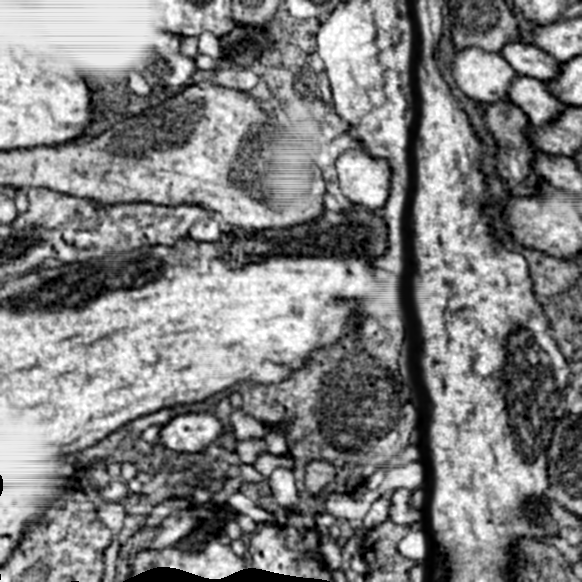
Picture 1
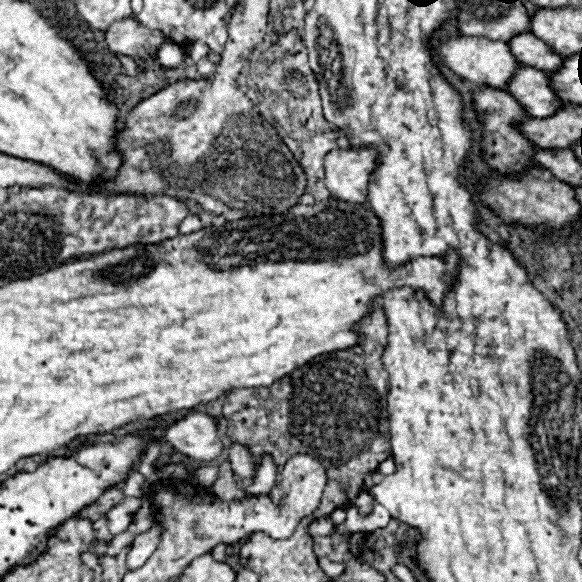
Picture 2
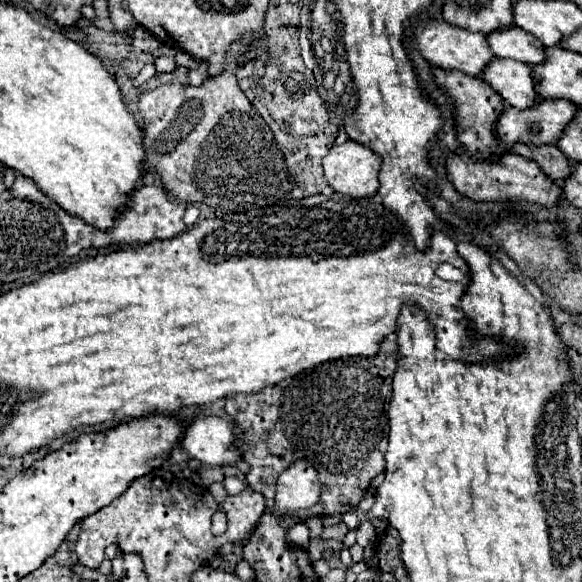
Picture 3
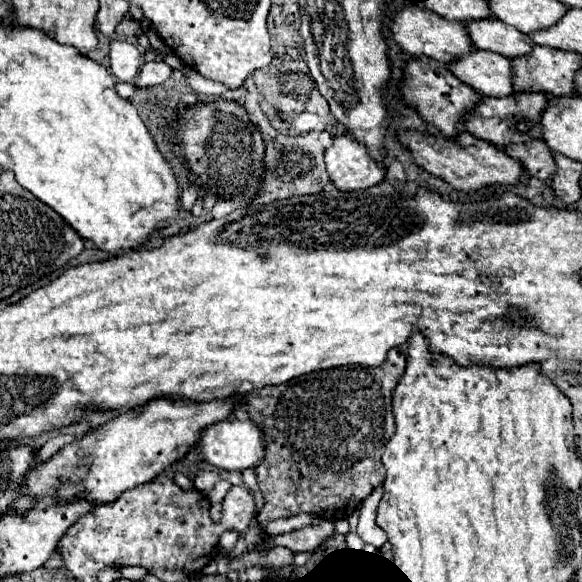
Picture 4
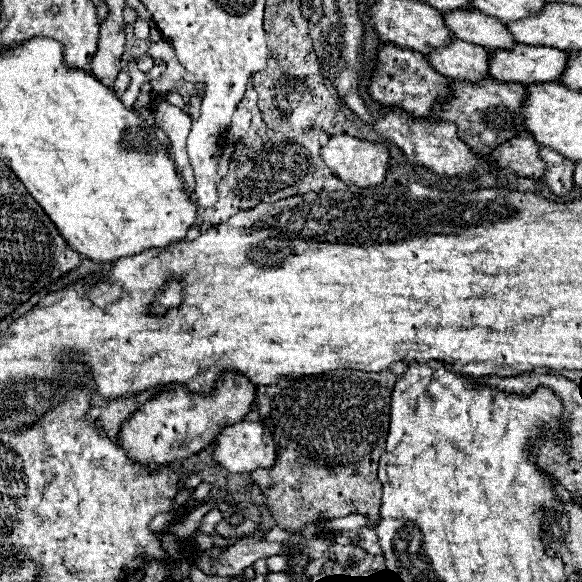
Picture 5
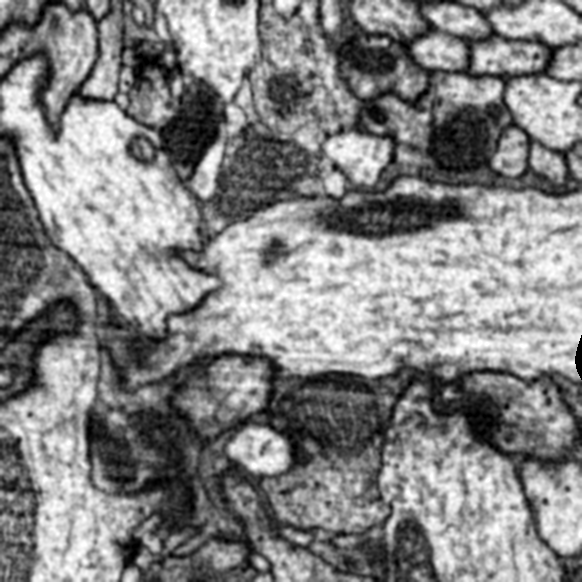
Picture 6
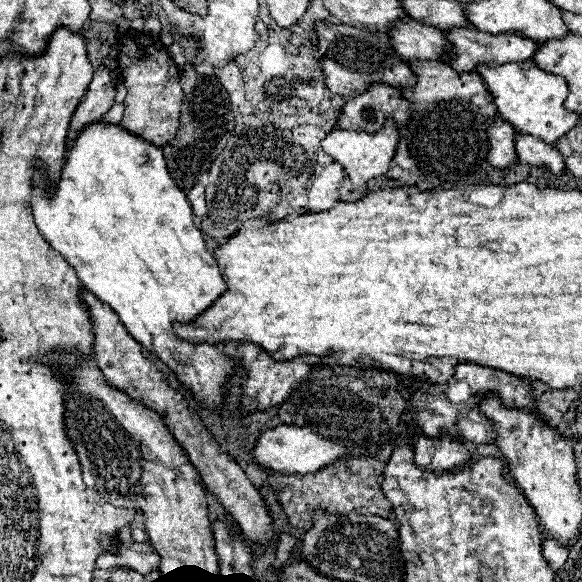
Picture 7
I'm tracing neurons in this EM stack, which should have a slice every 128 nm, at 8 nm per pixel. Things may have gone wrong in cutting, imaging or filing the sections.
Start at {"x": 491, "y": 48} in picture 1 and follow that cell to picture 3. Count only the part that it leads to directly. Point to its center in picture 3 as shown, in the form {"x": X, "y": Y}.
{"x": 473, "y": 2}

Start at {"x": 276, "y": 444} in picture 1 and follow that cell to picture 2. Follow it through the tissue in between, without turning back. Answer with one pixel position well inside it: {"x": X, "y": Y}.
{"x": 265, "y": 480}

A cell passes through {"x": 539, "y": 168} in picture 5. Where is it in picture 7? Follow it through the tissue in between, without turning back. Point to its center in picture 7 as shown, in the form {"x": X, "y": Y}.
{"x": 502, "y": 134}

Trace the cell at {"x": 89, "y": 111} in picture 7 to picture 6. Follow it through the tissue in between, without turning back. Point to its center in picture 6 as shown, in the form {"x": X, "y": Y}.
{"x": 103, "y": 83}

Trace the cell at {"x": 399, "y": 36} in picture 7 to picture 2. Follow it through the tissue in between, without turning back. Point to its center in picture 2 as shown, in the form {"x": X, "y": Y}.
{"x": 532, "y": 86}

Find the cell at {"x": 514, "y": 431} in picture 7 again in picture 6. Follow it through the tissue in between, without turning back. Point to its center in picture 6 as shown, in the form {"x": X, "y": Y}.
{"x": 562, "y": 497}

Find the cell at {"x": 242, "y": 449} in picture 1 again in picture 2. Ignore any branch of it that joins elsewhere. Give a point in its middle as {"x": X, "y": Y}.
{"x": 225, "y": 488}

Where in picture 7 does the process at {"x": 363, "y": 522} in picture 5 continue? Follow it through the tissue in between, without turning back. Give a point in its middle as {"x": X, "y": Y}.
{"x": 287, "y": 544}

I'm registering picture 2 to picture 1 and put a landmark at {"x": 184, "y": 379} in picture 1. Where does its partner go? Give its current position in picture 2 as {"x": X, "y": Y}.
{"x": 174, "y": 379}

